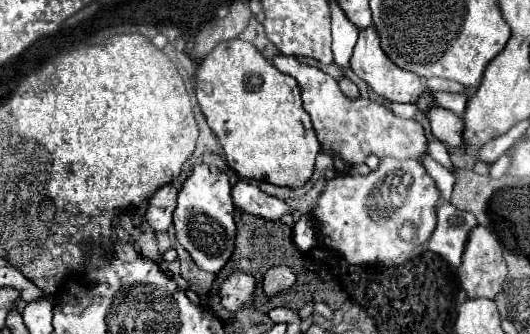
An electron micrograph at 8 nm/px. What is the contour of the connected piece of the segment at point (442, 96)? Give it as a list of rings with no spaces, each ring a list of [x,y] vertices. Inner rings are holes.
[[[429,93],[427,97],[419,99],[417,105],[427,113],[427,107],[431,101],[435,101],[437,105],[441,105],[445,109],[455,111],[457,115],[463,115],[465,107],[467,107],[467,95],[465,93]]]

